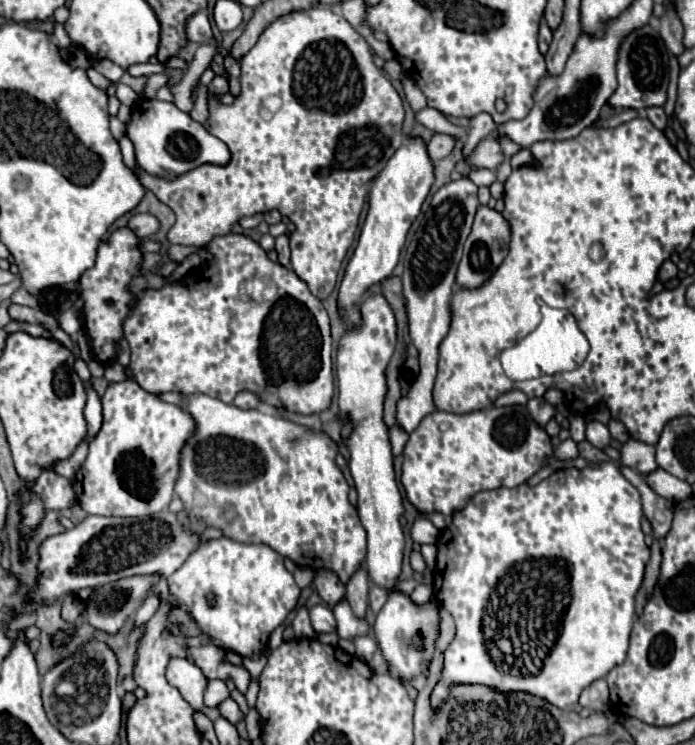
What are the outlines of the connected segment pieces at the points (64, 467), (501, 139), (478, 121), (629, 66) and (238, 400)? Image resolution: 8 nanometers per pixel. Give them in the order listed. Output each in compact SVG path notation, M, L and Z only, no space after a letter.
M84 438L84 440L78 444L76 452L74 452L70 458L54 464L54 470L56 470L58 474L66 476L66 478L74 478L74 474L80 470L82 462L84 462L84 458L86 458L86 452L88 452L88 438Z
M498 136L498 144L502 146L502 150L504 150L504 154L506 154L508 158L512 158L516 152L522 150L520 144L516 144L514 140L510 140L510 138L506 138L506 136Z
M486 114L474 116L468 122L468 136L464 140L464 150L462 150L464 158L468 158L476 150L476 146L480 144L480 140L488 138L494 132L494 128L496 128L496 124L490 120L490 116L486 116Z
M646 24L638 30L632 30L622 40L620 50L618 50L618 62L616 62L618 88L608 98L608 104L614 110L622 110L622 108L644 110L650 106L664 106L666 90L668 90L668 76L670 76L668 60L670 60L668 50L666 50L660 34L650 24Z
M248 390L238 392L234 398L234 406L238 406L238 408L258 408L258 404L260 404L260 398Z

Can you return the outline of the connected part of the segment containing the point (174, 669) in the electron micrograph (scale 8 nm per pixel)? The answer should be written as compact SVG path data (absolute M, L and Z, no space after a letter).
M170 660L166 678L172 686L176 686L182 696L190 702L194 710L202 710L210 720L216 720L220 716L218 708L206 708L202 702L202 694L206 688L206 676L198 666L194 666L188 660Z

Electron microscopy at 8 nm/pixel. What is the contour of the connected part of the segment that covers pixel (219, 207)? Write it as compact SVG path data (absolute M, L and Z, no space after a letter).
M320 6L320 8L312 8L312 10L304 10L304 12L292 12L288 16L282 16L278 18L274 24L270 24L262 36L258 38L256 46L242 58L240 62L240 68L242 68L242 74L240 74L240 84L242 84L242 94L234 100L234 104L230 106L224 106L219 101L219 98L210 94L210 100L208 100L208 120L204 122L204 128L220 138L232 158L226 166L216 166L216 164L202 164L174 180L166 180L166 178L158 178L158 176L152 176L148 172L144 172L142 168L136 168L134 174L136 178L140 180L140 184L154 192L156 198L160 198L160 202L164 202L166 206L170 206L174 212L176 212L176 224L172 226L172 230L168 232L168 240L172 244L184 244L184 246L204 246L208 244L212 238L216 236L226 236L232 232L234 224L238 224L240 218L244 216L254 216L254 214L262 214L262 212L268 212L268 210L278 210L282 216L288 216L290 222L294 222L296 230L289 236L289 244L291 250L290 268L292 272L304 280L308 284L308 290L324 300L330 296L330 292L334 290L336 286L336 276L338 276L338 270L342 266L342 260L348 252L348 248L352 246L354 242L354 234L356 234L356 228L358 228L358 220L360 220L360 212L364 208L364 202L366 202L366 194L368 194L368 186L370 186L370 180L376 178L376 174L386 166L386 162L390 160L390 156L394 156L394 152L402 146L402 140L404 140L404 134L402 134L402 122L404 122L404 106L402 106L402 98L398 96L398 92L394 90L394 86L390 84L390 80L384 76L384 72L380 68L376 68L374 60L372 60L372 52L370 52L370 46L368 42L364 40L364 36L360 32L356 32L336 10L332 8L326 8L326 6Z

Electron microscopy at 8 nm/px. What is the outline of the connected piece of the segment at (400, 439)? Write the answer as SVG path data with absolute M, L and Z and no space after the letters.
M394 426L390 430L390 446L392 446L392 454L394 456L400 456L402 454L402 448L404 448L406 440L408 440L408 434L404 430L400 430L398 426Z

